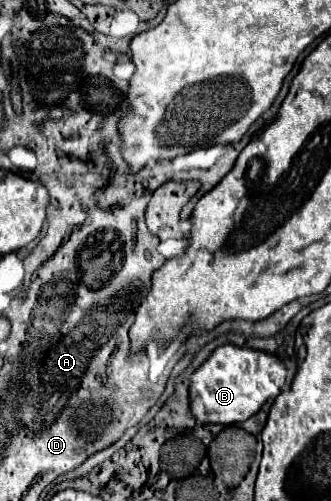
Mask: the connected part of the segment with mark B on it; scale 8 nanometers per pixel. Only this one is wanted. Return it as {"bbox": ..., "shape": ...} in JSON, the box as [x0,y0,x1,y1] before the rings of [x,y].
{"bbox":[189,345,285,425],"shape":[[[223,345],[209,357],[193,375],[189,383],[191,413],[203,423],[233,425],[255,415],[267,399],[275,399],[281,393],[285,381],[285,365],[263,351]]]}

